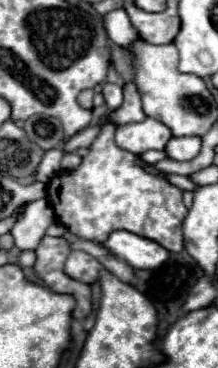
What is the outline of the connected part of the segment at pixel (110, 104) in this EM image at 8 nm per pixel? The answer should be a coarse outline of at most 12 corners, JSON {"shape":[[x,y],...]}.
{"shape":[[108,117],[76,169],[48,183],[58,221],[82,239],[124,229],[184,247],[182,189],[118,149]]}

